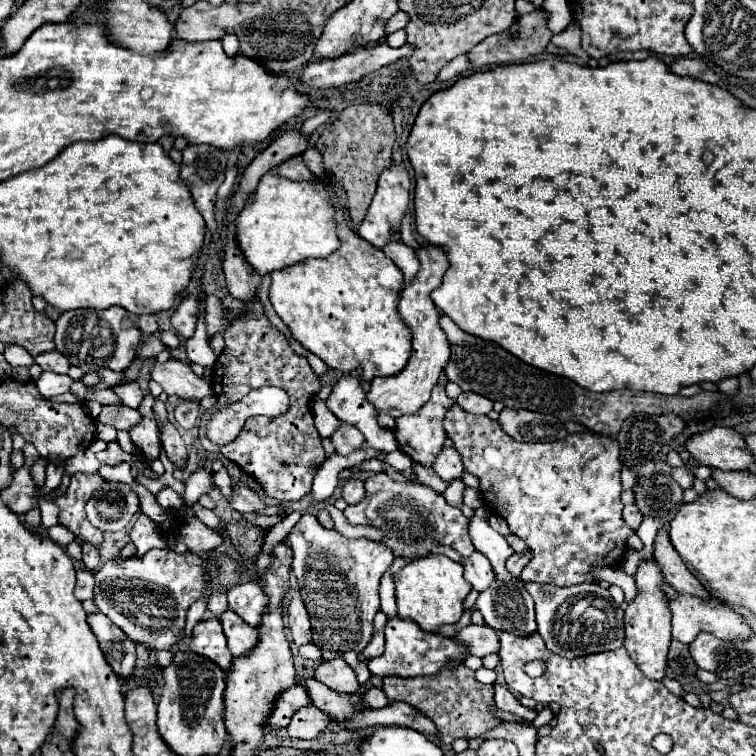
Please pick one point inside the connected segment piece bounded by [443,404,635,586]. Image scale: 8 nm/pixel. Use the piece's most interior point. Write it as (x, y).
(562, 499)

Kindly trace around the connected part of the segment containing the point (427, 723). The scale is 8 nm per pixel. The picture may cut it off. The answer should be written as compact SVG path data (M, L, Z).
M395 702L379 710L357 712L349 718L349 722L345 724L341 722L339 726L345 730L363 730L363 728L375 728L375 726L405 726L425 734L427 738L435 736L435 724L405 702Z

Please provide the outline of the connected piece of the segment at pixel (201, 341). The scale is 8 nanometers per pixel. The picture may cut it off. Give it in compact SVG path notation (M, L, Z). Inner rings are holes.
M205 306L199 310L199 322L197 322L195 336L185 342L185 348L187 348L187 360L189 360L189 362L201 364L203 368L207 368L207 366L213 366L213 364L215 364L217 356L215 356L215 352L211 350L211 346L207 344L205 326L203 326L203 316L205 316Z

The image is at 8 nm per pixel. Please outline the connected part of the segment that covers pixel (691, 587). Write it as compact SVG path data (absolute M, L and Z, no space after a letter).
M659 528L659 532L657 532L655 544L653 544L653 558L659 564L665 580L677 592L691 594L691 596L697 596L697 598L703 598L703 600L709 598L709 594L701 586L701 582L687 570L687 566L683 564L683 560L677 556L677 552L675 552L671 540L669 540L667 528Z

